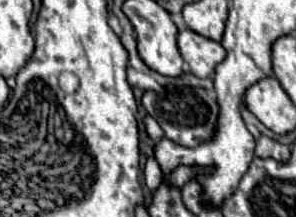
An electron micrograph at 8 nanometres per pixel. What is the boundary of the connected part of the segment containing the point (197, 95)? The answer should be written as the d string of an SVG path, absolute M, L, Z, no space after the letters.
M169 86L163 92L145 92L143 106L151 118L159 122L159 126L165 130L165 136L181 146L193 148L201 142L209 142L217 130L217 118L219 118L219 106L217 100L211 98L203 88L191 88L191 86Z

